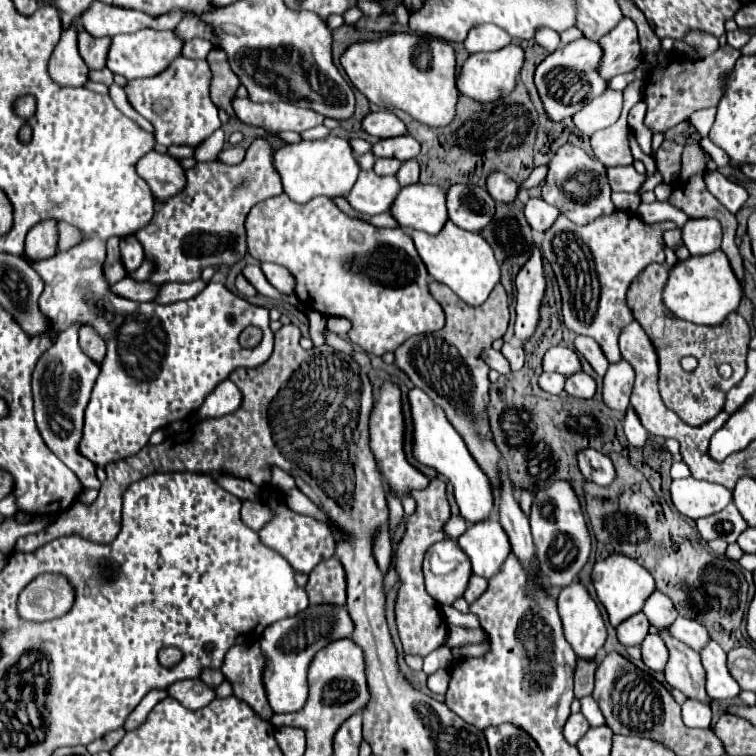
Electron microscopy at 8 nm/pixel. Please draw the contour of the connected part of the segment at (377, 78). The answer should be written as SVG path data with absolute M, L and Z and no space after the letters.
M394 32L380 36L376 40L356 42L346 48L346 52L340 58L340 64L350 78L350 82L374 104L388 108L388 110L404 110L418 122L424 122L434 128L444 128L452 122L456 112L456 54L450 44L438 40L438 38L424 38L412 32Z

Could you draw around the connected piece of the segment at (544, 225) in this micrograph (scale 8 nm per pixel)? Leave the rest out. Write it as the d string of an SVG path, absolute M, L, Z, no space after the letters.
M528 198L524 204L524 214L534 232L548 230L558 218L558 210L548 202L544 202L542 198Z

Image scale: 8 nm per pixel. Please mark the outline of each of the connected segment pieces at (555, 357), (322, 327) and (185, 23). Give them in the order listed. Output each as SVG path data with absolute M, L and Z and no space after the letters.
M552 346L542 358L542 370L568 376L580 370L580 358L568 346Z
M310 310L308 320L310 320L310 340L314 342L314 346L326 344L326 318Z
M184 18L184 20L178 24L176 34L178 34L180 38L196 38L196 36L200 36L200 38L206 38L206 40L210 40L212 44L216 44L216 38L214 38L214 34L212 34L212 28L206 26L204 22L200 22L198 18Z

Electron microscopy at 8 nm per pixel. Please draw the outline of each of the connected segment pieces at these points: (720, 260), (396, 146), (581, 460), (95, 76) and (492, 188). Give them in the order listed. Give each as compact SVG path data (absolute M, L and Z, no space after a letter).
M722 250L704 254L704 256L690 256L686 260L678 260L670 268L670 276L662 292L664 306L676 318L688 320L692 324L702 324L702 326L720 324L730 312L738 308L740 298L742 298L740 282L734 276L730 262Z
M402 134L396 138L386 138L386 140L372 144L372 154L376 158L396 158L396 160L404 162L408 158L416 158L418 152L420 152L420 144L414 138L410 138L408 134Z
M584 448L578 454L578 466L586 480L592 480L600 486L608 486L614 480L614 466L612 460L592 448Z
M102 68L102 70L92 70L90 72L90 78L92 82L102 82L106 86L110 86L114 82L114 74L108 70L108 68Z
M492 170L492 174L486 178L486 190L494 200L512 202L518 194L518 184L512 182L506 174L500 174L500 170Z

